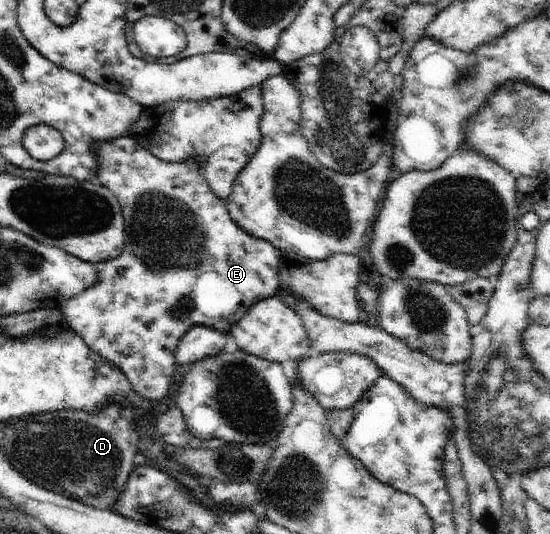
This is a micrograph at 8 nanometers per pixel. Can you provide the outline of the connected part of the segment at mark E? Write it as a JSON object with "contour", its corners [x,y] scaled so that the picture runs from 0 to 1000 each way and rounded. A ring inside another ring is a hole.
{"contour":[[[224,253],[224,257],[213,257],[198,268],[184,268],[184,264],[173,264],[173,272],[165,275],[173,283],[173,294],[176,294],[176,335],[180,335],[184,346],[191,346],[202,354],[202,361],[209,365],[225,403],[227,425],[229,425],[229,448],[225,449],[227,463],[224,474],[216,476],[216,481],[205,485],[205,489],[195,489],[195,493],[175,494],[176,519],[180,526],[155,541],[147,552],[133,556],[133,560],[116,562],[107,577],[118,590],[118,599],[124,603],[127,616],[136,620],[147,629],[147,635],[155,639],[155,646],[180,661],[184,669],[205,676],[220,695],[227,700],[227,706],[235,712],[235,717],[245,732],[253,736],[256,743],[264,747],[295,747],[311,736],[316,723],[315,702],[318,699],[318,661],[320,650],[325,650],[325,639],[329,631],[351,612],[351,609],[375,609],[391,612],[395,620],[402,620],[413,627],[415,620],[431,605],[435,590],[445,590],[453,582],[453,575],[460,575],[471,560],[489,560],[502,552],[505,543],[505,498],[509,496],[509,485],[515,478],[487,451],[476,448],[464,448],[456,440],[449,440],[442,429],[418,408],[416,393],[413,391],[413,378],[396,371],[389,361],[369,324],[365,324],[365,313],[373,313],[369,305],[376,298],[365,298],[365,294],[344,294],[336,301],[300,301],[282,294],[276,287],[271,287],[258,272],[245,264],[245,258],[238,253]]]}

